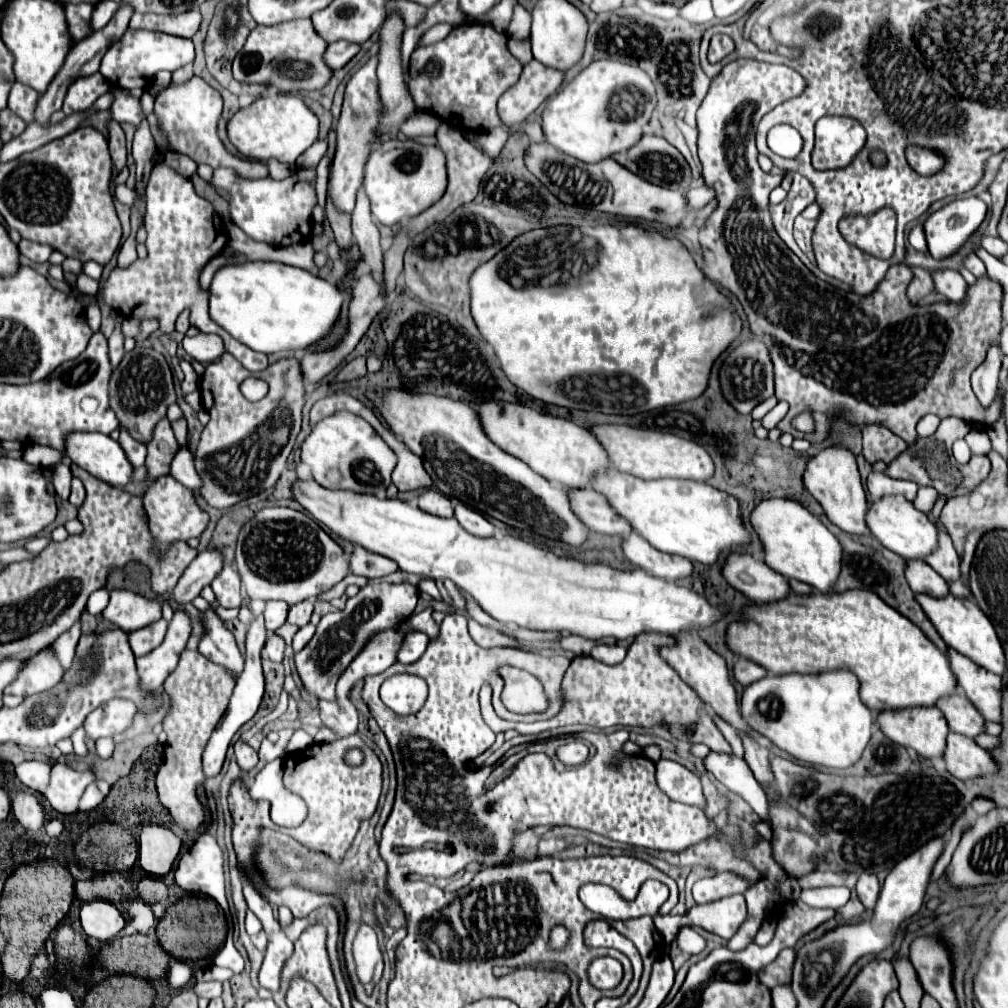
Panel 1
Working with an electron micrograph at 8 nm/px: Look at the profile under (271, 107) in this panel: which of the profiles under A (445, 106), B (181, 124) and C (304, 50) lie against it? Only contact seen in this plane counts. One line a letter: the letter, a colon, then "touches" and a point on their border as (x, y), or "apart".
A: apart
B: touches (253, 159)
C: touches (287, 92)

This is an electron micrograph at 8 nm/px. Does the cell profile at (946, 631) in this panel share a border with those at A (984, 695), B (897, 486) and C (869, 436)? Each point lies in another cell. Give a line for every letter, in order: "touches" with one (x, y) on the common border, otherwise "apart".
A: touches (974, 661)
B: apart
C: apart

